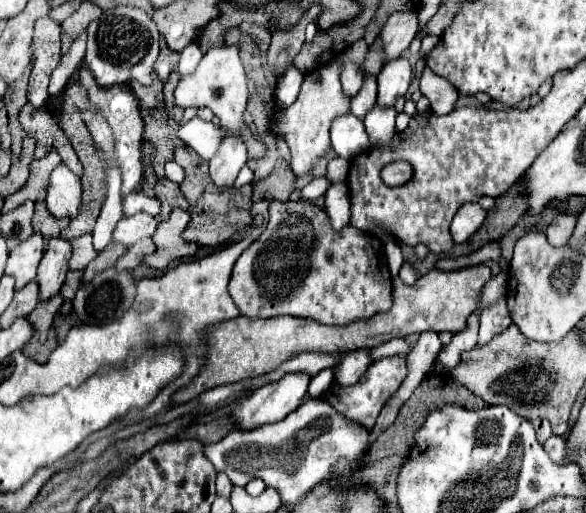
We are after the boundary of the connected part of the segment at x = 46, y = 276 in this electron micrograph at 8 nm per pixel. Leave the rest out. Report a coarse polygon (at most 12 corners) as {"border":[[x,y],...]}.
{"border":[[48,241],[38,267],[40,299],[58,295],[72,255],[70,241]]}

